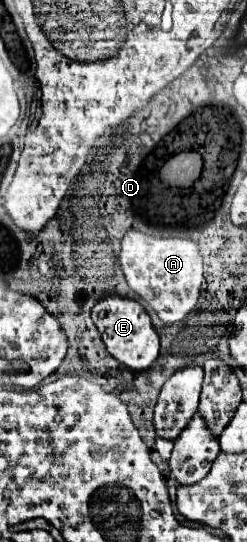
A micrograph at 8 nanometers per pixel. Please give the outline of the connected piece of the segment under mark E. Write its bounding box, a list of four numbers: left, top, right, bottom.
[92,295,160,373]

